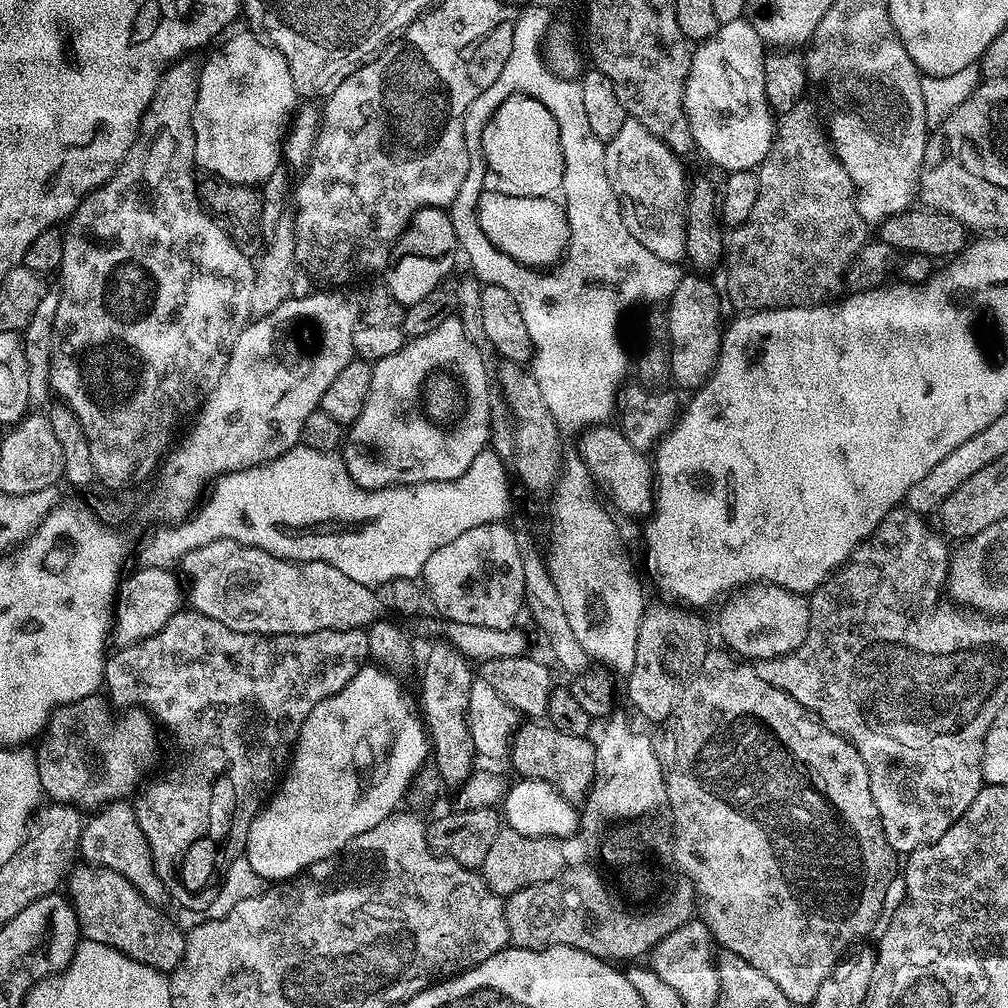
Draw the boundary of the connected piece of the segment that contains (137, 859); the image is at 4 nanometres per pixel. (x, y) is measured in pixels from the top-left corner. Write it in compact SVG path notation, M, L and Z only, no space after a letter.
M127 799L111 800L89 816L92 817L84 820L84 829L80 832L79 859L93 868L109 868L114 874L120 874L130 886L134 886L134 890L138 890L138 894L142 894L142 898L146 898L146 902L167 905L170 900L168 887L162 878L158 878L158 870L154 870L154 858L136 821L135 807Z

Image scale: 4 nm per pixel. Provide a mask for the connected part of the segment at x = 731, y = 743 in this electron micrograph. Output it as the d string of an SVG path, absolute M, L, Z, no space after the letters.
M710 650L702 658L698 674L686 686L678 698L674 710L663 721L664 733L658 738L658 753L664 771L665 784L669 792L670 820L676 823L676 852L674 860L687 879L694 882L698 897L698 908L702 919L712 931L713 941L728 952L733 952L740 960L752 967L753 973L766 974L786 994L793 1006L810 1006L822 987L822 982L830 978L834 966L853 946L859 945L863 936L873 935L882 906L886 902L886 890L898 874L898 856L892 851L890 842L882 830L878 818L878 806L874 806L874 794L870 794L870 778L866 762L848 740L842 739L807 712L790 694L770 686L763 678L758 678L751 663L741 662L731 651Z

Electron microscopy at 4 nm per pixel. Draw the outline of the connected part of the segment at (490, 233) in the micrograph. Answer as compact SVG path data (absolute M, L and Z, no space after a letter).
M486 190L480 195L476 217L486 238L490 238L498 250L520 264L540 270L555 265L568 247L568 213L554 201L547 196L512 197L497 190Z

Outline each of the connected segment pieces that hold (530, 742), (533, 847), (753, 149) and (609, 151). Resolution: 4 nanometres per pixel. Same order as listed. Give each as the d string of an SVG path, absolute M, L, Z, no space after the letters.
M524 722L512 735L510 761L517 777L544 780L573 802L583 801L596 777L594 744L588 736L571 736L548 722Z
M501 827L498 838L494 838L482 866L484 881L502 898L512 896L518 890L550 882L564 871L566 865L562 856L562 843L555 836L527 836L518 830Z
M746 18L720 25L716 35L695 45L684 91L684 109L690 122L693 145L697 149L701 148L705 158L710 163L717 164L722 170L721 173L751 172L759 169L776 139L777 121L766 96L765 51L766 45L758 30L754 30L754 26Z
M625 118L622 122L622 130L614 134L614 138L606 141L604 146L604 165L606 166L606 178L610 178L610 186L614 186L614 194L620 203L622 218L626 222L626 230L650 250L650 254L658 254L671 264L683 261L686 250L686 222L684 210L686 207L686 179L684 170L680 166L681 160L672 153L661 140L654 138L642 122Z

